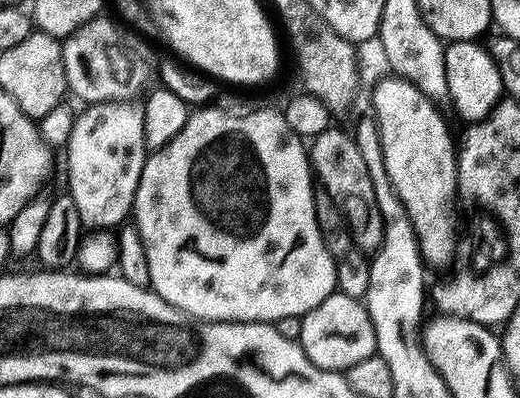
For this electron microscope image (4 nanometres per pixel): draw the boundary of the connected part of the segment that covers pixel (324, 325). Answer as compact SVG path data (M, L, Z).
M340 292L331 293L324 303L309 309L302 317L302 350L318 369L323 371L345 371L360 363L360 359L375 356L378 344L374 324L365 304L359 298L349 297Z

